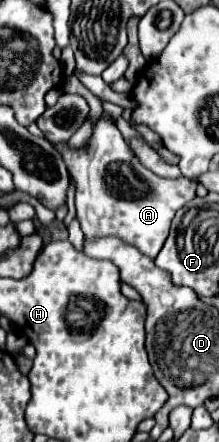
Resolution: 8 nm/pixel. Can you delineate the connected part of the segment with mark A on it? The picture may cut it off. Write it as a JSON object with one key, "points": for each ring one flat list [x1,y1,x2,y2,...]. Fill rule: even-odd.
{"points":[[109,113,101,115,93,127,93,135,81,149,73,149,67,143,59,143,55,149,61,153,77,183,75,207,79,211,79,223,85,237,119,237,155,259,167,239,175,211,195,197,197,185,185,177,163,179,145,169,123,141,123,135]]}

